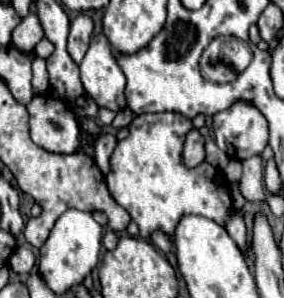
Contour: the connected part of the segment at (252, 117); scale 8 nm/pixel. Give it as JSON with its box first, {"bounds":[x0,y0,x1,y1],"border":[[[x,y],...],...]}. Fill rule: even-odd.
{"bounds":[212,100,268,160],"border":[[[244,100],[234,102],[230,108],[218,112],[212,116],[212,132],[214,132],[214,142],[220,150],[228,152],[230,156],[238,158],[238,160],[246,160],[254,154],[262,154],[264,146],[268,144],[268,122],[262,116],[262,112],[258,112],[258,108],[254,104],[246,104]]]}

